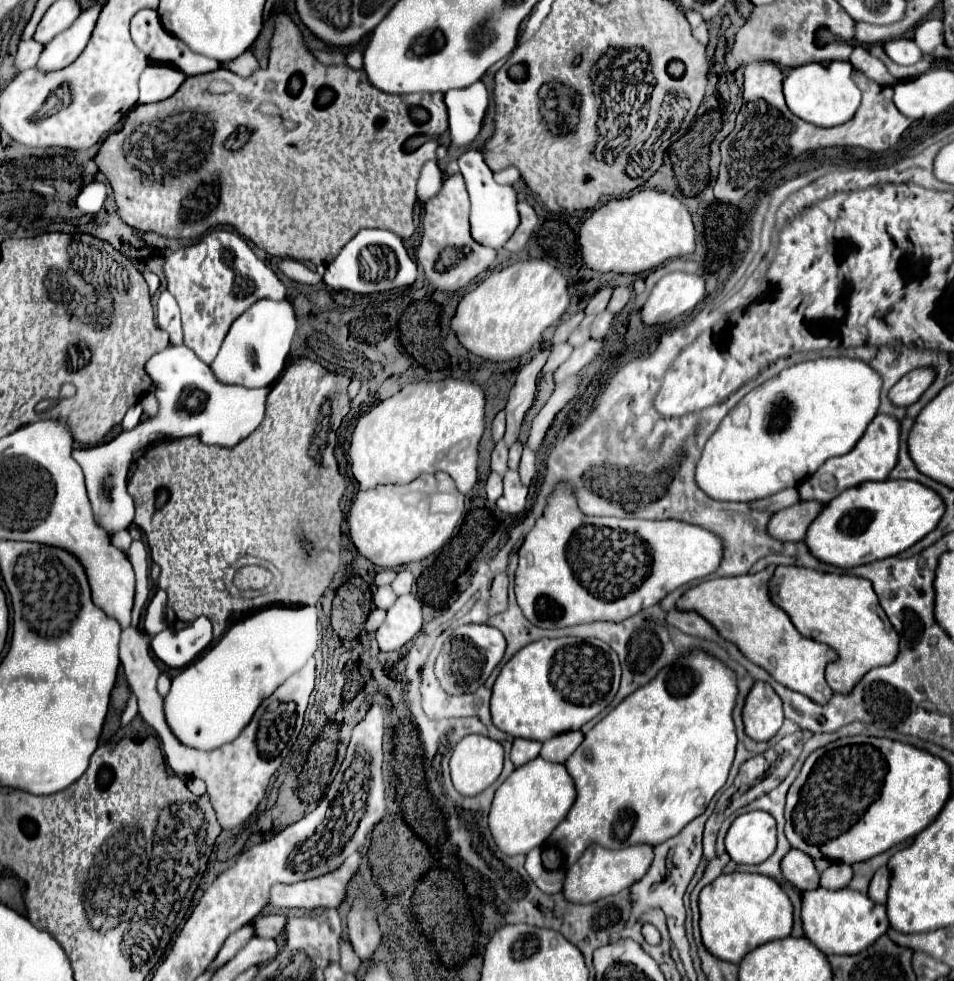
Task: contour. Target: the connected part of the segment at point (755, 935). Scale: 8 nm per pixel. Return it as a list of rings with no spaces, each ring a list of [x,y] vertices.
[[[729,873],[717,877],[699,893],[699,929],[705,949],[713,957],[739,963],[755,947],[785,939],[793,927],[793,905],[777,881],[753,873]]]

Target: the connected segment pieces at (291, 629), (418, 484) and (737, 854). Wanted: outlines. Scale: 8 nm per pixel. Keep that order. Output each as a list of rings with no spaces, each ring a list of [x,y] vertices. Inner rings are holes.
[[[271,607],[233,625],[215,647],[187,665],[163,697],[165,721],[179,743],[213,751],[231,743],[253,713],[289,675],[297,673],[317,651],[321,623],[315,607]]]
[[[421,475],[413,483],[381,483],[369,491],[359,491],[347,515],[349,535],[355,549],[383,569],[395,569],[411,561],[421,561],[441,549],[463,517],[463,501],[455,507],[455,497],[437,491],[437,475]],[[451,511],[451,513],[443,513]]]
[[[749,811],[739,815],[725,835],[725,849],[735,863],[763,863],[771,857],[775,845],[775,819],[767,811]]]

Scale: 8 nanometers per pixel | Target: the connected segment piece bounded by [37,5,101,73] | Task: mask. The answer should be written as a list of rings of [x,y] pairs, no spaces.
[[[101,5],[89,7],[77,17],[77,21],[65,33],[59,33],[53,41],[49,41],[49,45],[45,45],[37,61],[37,69],[49,73],[71,65],[85,49],[99,13],[101,13]]]

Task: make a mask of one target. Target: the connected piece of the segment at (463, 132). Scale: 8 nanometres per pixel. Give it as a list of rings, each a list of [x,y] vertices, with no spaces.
[[[477,81],[465,89],[451,89],[445,93],[445,103],[449,109],[451,145],[469,145],[479,133],[489,105],[485,85]]]

